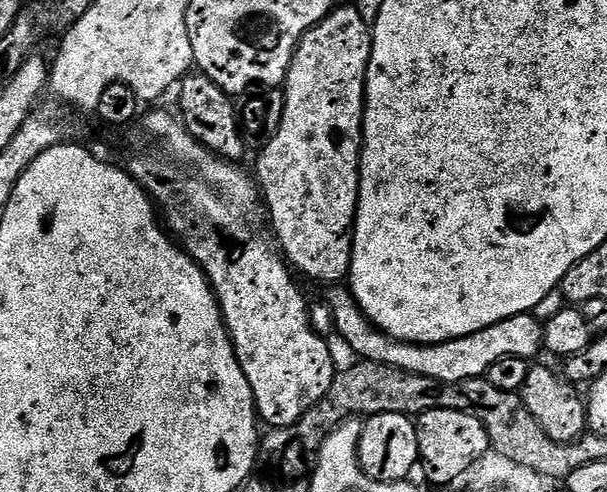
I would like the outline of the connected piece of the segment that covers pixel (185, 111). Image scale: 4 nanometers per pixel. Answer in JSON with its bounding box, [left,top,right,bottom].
[178,73,249,163]

